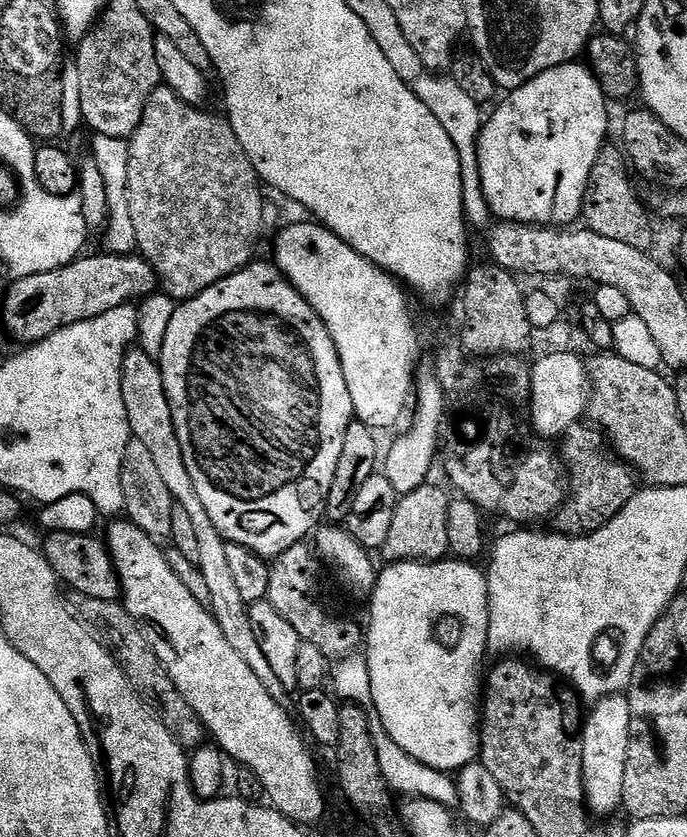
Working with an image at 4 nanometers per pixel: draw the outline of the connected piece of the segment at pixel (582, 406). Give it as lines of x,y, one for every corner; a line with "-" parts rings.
549,351
544,357
541,358
540,361
535,361
535,364
532,367
532,394
530,397
530,409
532,408
532,424
537,428
538,431
541,432
542,435
554,436
556,437
556,440
561,439
563,435
568,432
570,426
579,423
584,418
583,415
585,414
587,408
589,411
589,408
594,400
594,382
587,363
585,362
584,364
582,359
584,358
577,354
554,354
553,352

